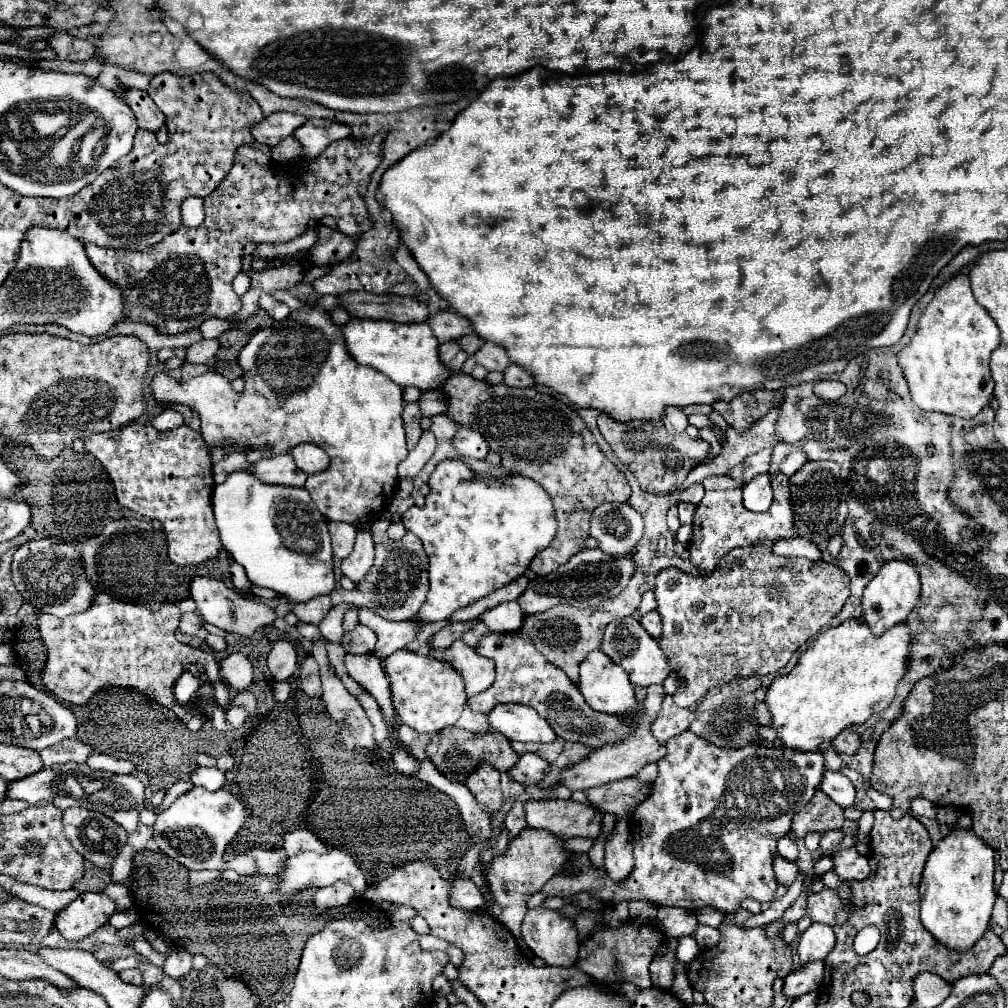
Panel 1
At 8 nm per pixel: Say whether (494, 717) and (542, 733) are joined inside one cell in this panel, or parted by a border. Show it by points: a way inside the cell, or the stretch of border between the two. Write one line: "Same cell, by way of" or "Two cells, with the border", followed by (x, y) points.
Same cell, by way of (498, 718)

